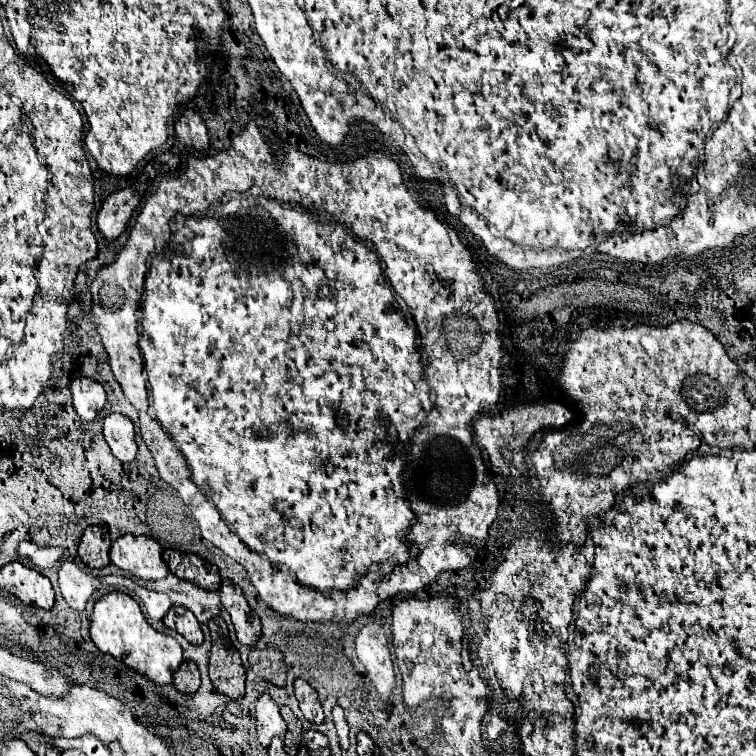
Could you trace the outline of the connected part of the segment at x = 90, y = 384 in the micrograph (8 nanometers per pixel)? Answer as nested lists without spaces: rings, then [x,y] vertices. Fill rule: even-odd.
[[[75,378],[69,388],[73,394],[75,412],[87,422],[95,420],[97,414],[103,410],[105,400],[107,400],[103,386],[91,378]]]

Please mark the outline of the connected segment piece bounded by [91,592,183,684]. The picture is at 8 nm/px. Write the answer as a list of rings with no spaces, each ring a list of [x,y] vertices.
[[[109,592],[95,602],[95,610],[91,616],[91,640],[101,652],[111,654],[115,660],[147,676],[155,684],[171,684],[175,670],[183,662],[181,646],[177,644],[177,640],[155,632],[143,618],[139,604],[123,592]]]

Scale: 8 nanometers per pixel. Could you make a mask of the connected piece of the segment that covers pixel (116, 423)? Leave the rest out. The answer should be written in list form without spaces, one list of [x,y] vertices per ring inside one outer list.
[[[109,414],[103,424],[103,436],[115,458],[121,462],[133,462],[137,454],[133,422],[123,414]]]

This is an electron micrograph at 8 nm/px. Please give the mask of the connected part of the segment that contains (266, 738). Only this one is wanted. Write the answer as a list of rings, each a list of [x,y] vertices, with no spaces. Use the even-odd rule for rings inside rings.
[[[265,692],[255,702],[255,728],[257,738],[263,748],[269,748],[269,742],[275,736],[283,736],[287,732],[285,720],[279,714],[279,706],[271,700],[271,696]]]

